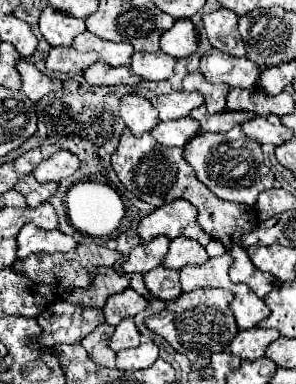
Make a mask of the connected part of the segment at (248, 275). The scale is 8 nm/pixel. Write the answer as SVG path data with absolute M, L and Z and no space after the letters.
M125 129L123 135L121 135L121 141L119 141L119 147L113 153L113 169L119 177L119 181L145 203L151 203L155 207L161 207L161 205L165 205L169 201L175 201L175 199L187 199L189 203L193 203L199 211L199 217L197 217L199 225L213 239L221 241L223 247L227 249L227 253L233 257L233 263L229 267L231 269L229 271L231 283L245 283L259 297L265 297L271 289L275 289L279 285L279 281L273 275L255 269L251 265L249 257L245 255L245 249L241 247L241 237L255 227L255 209L249 207L249 205L227 203L227 201L215 197L215 193L211 193L195 177L195 171L183 159L183 147L169 149L169 147L159 145L149 133L143 133L141 137L135 137L129 129Z

